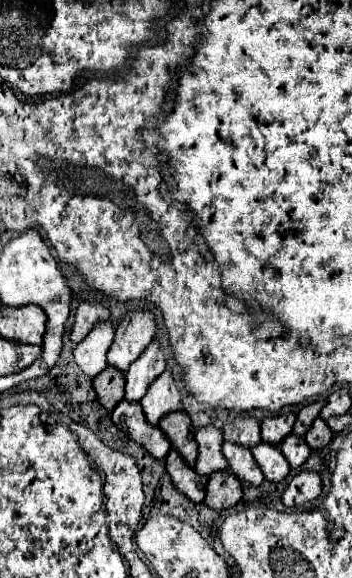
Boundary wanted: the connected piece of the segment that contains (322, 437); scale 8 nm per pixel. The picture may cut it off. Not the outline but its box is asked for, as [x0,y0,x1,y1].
[304,418,332,450]

